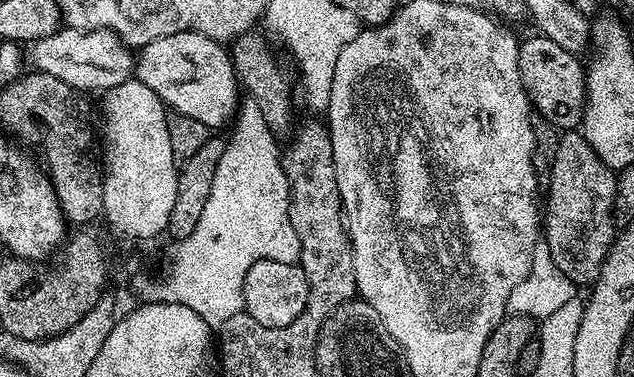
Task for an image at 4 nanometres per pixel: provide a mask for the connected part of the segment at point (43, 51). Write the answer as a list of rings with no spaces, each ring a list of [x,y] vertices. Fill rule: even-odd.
[[[62,27],[56,33],[32,42],[32,68],[38,73],[55,75],[63,79],[72,89],[104,91],[119,87],[119,83],[130,80],[135,73],[135,53],[110,29],[71,29]]]

